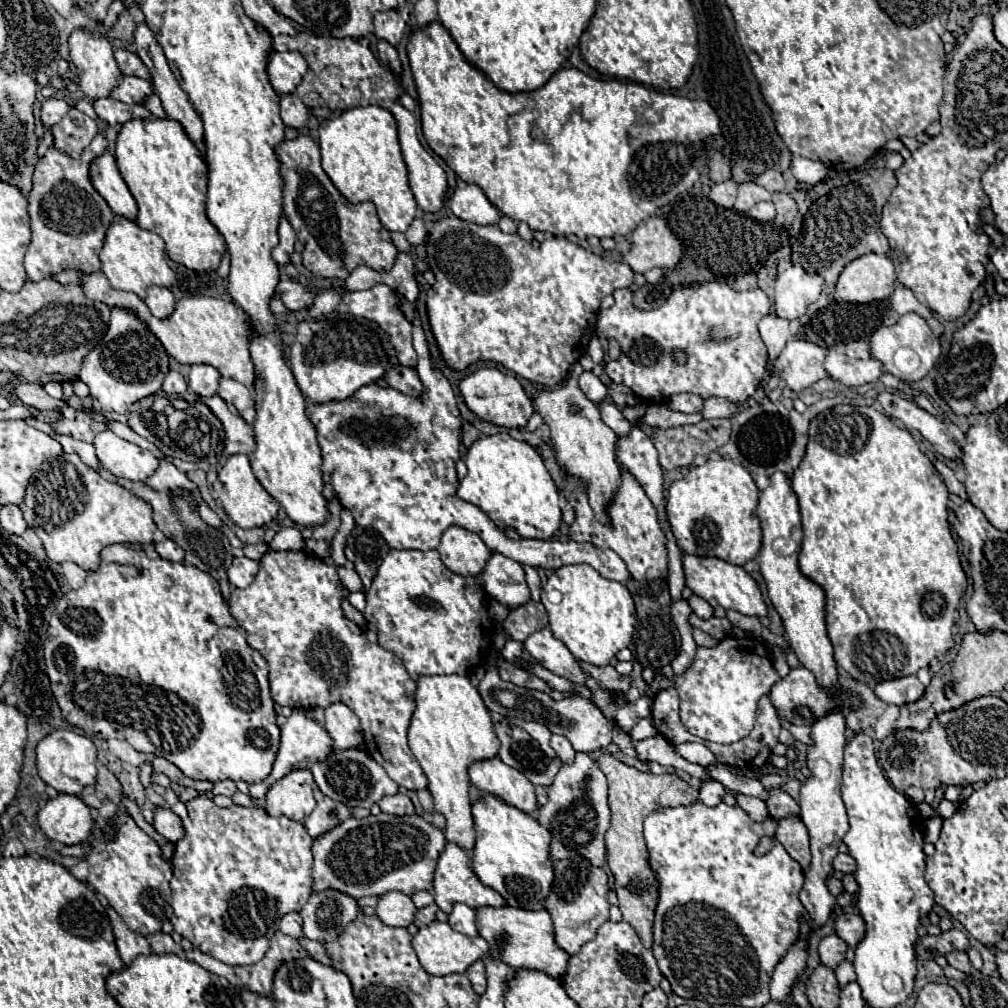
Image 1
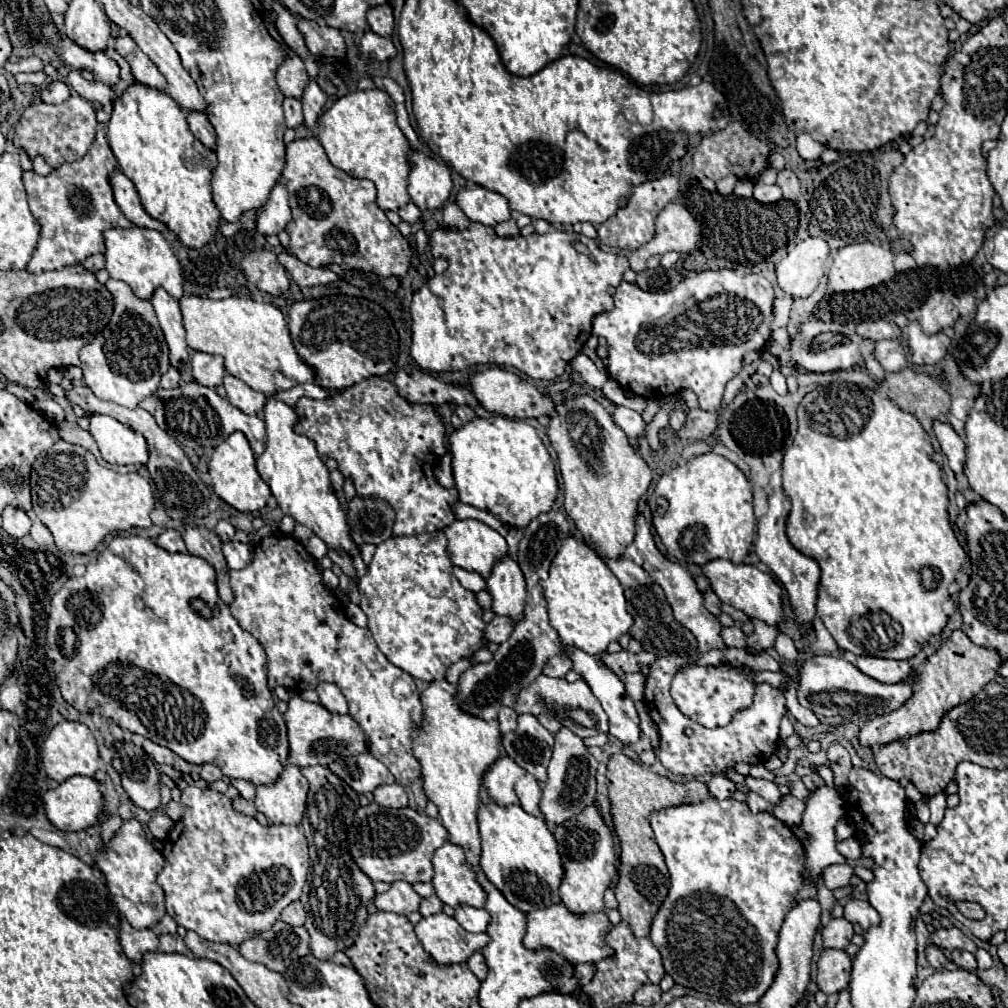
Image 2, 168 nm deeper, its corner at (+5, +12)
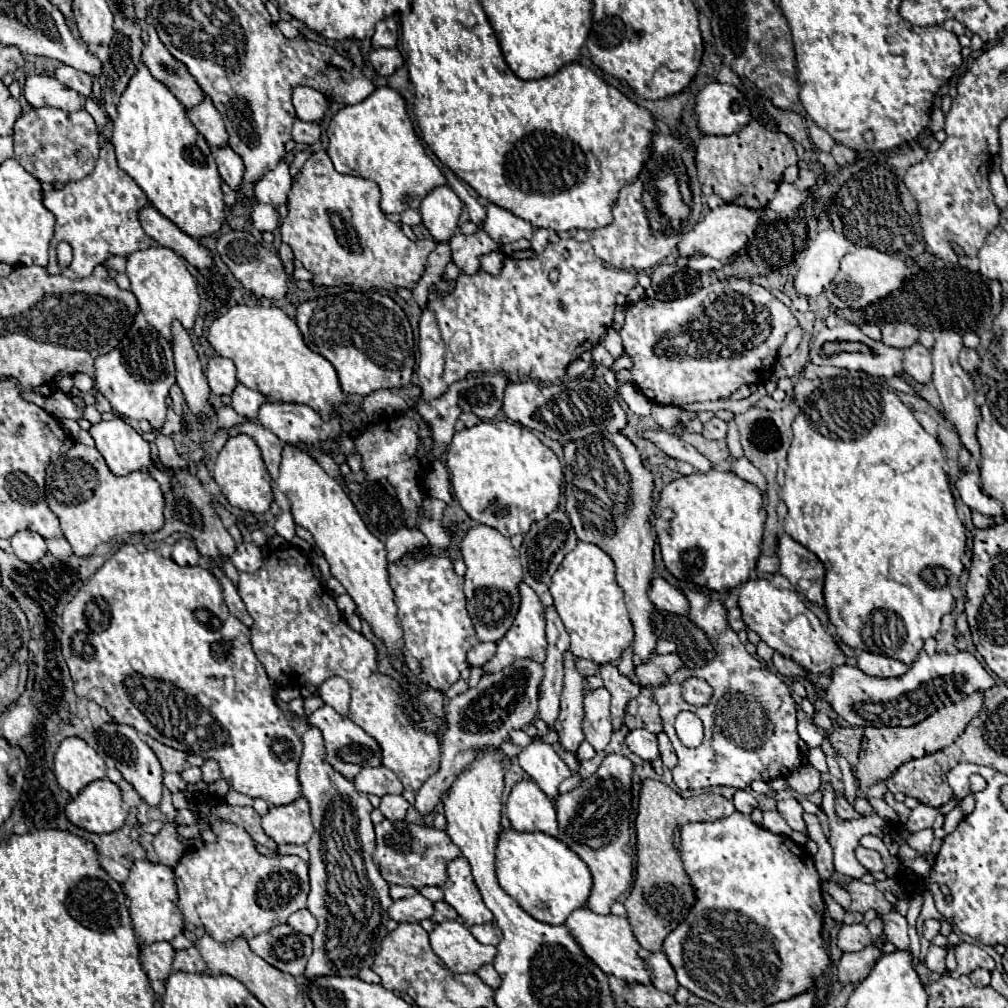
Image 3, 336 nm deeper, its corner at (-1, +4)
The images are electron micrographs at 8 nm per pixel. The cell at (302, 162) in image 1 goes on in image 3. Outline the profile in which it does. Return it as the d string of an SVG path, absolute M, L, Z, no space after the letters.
M317 150L313 152L307 162L303 164L301 168L301 174L299 178L293 182L289 194L287 194L287 218L283 220L281 224L281 236L283 236L283 242L287 242L295 254L297 260L303 262L303 266L313 274L311 278L311 284L319 284L319 286L341 286L341 284L347 284L347 286L359 286L359 288L377 288L377 290L387 290L387 292L395 292L399 288L407 288L407 290L413 290L419 282L419 278L423 276L425 268L427 268L427 256L435 250L435 242L429 240L429 238L423 238L423 240L409 240L403 230L393 224L391 220L387 220L387 216L383 214L383 210L379 208L379 186L373 182L373 180L367 180L367 178L359 178L359 176L347 176L347 174L337 174L327 152L325 150Z

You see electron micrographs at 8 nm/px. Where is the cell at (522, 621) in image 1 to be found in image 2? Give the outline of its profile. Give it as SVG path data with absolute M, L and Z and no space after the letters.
M495 616L487 624L487 628L485 628L485 638L489 642L501 644L501 642L505 642L505 638L509 638L509 634L513 632L513 628L515 628L515 622L511 618L507 618L507 616Z

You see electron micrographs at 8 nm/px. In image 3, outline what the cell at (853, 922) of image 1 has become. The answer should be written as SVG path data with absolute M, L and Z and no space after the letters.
M889 912L881 916L885 922L885 936L899 948L899 950L909 950L909 934L907 934L907 922L905 916L899 912Z

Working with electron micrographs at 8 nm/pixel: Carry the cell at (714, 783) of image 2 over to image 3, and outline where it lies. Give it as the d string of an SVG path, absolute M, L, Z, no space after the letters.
M737 790L737 794L733 796L733 804L735 804L735 808L737 808L739 812L743 812L743 814L751 814L753 808L759 806L757 800L755 800L755 796L749 794L749 792L745 792L745 790Z

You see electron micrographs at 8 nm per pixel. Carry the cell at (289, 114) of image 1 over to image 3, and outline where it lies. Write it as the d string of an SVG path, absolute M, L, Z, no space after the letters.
M295 120L293 124L293 140L295 142L303 142L303 144L317 144L321 140L321 128L319 124L313 124L313 122L303 122L303 120Z

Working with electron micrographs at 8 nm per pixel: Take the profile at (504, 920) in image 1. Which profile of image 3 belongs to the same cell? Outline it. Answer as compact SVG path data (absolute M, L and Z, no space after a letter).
M579 908L575 910L567 922L567 928L571 928L571 932L575 934L577 942L583 946L583 952L607 974L613 974L625 982L639 982L639 984L649 984L651 982L651 972L645 964L645 960L639 956L639 942L629 926L627 918L621 916L601 916L591 912L589 908Z

